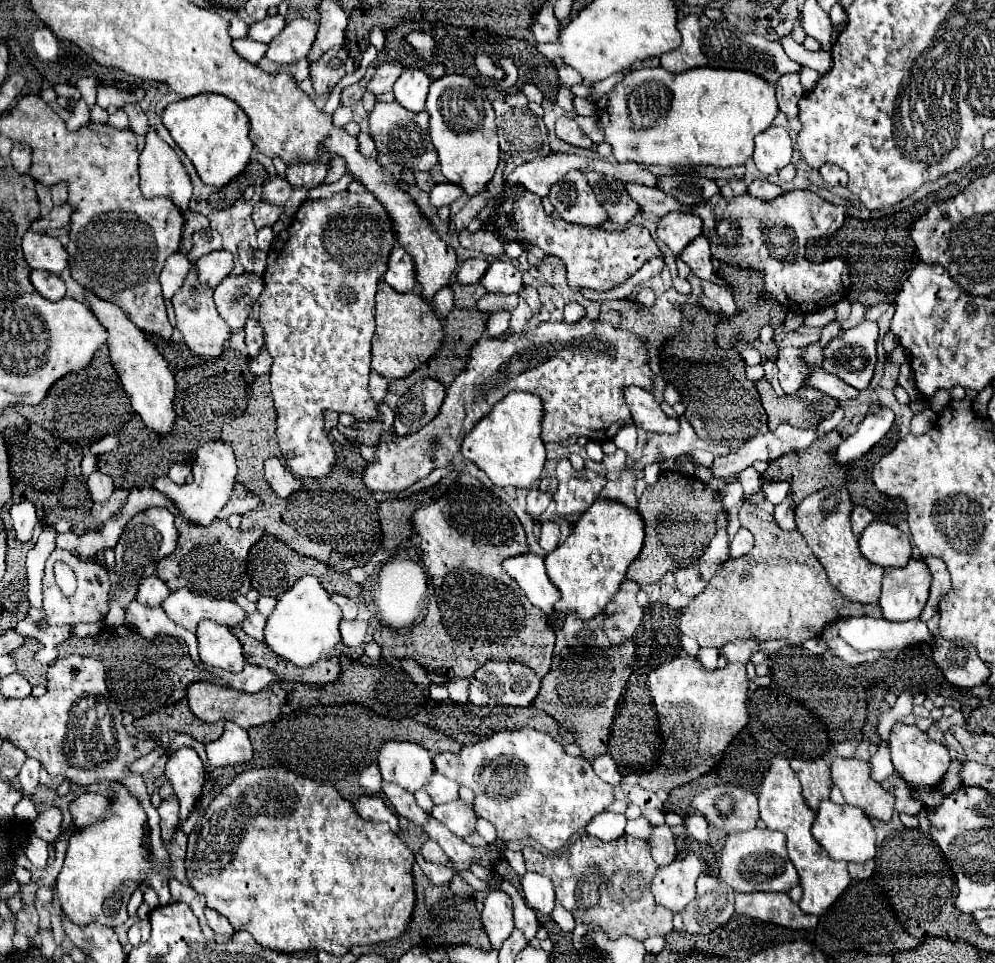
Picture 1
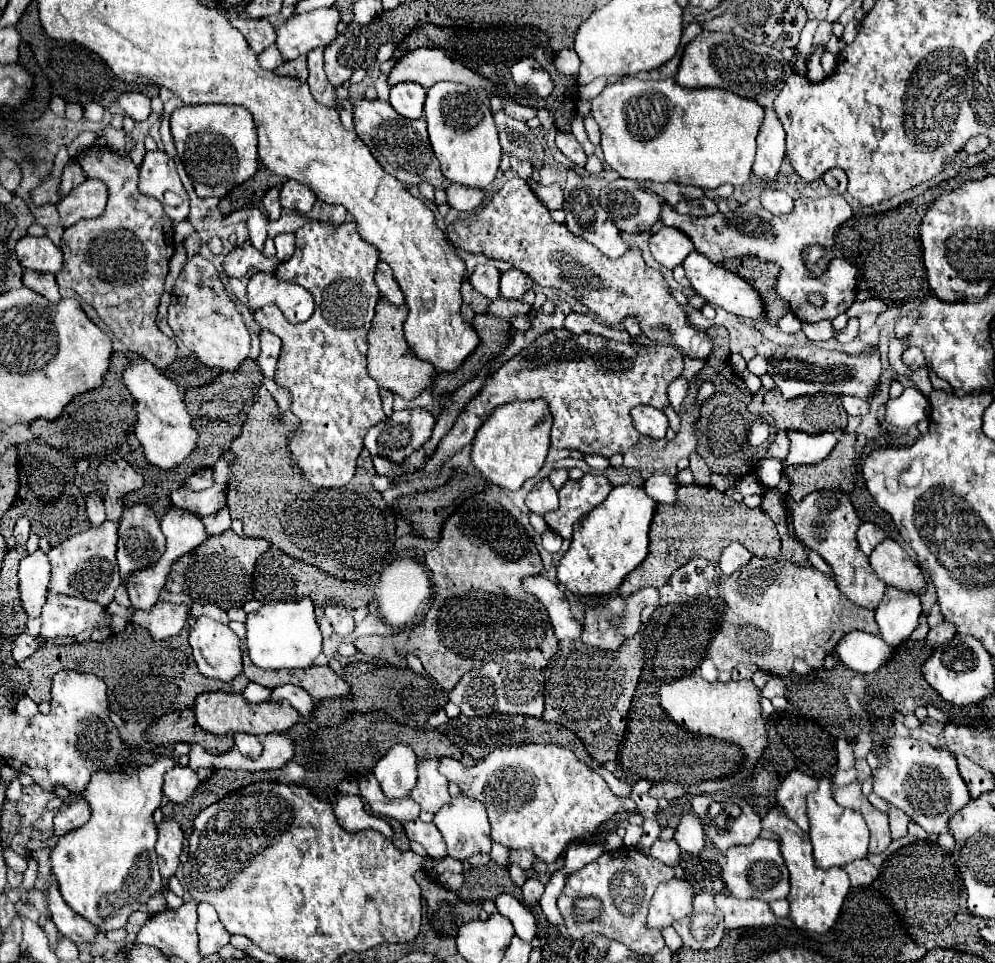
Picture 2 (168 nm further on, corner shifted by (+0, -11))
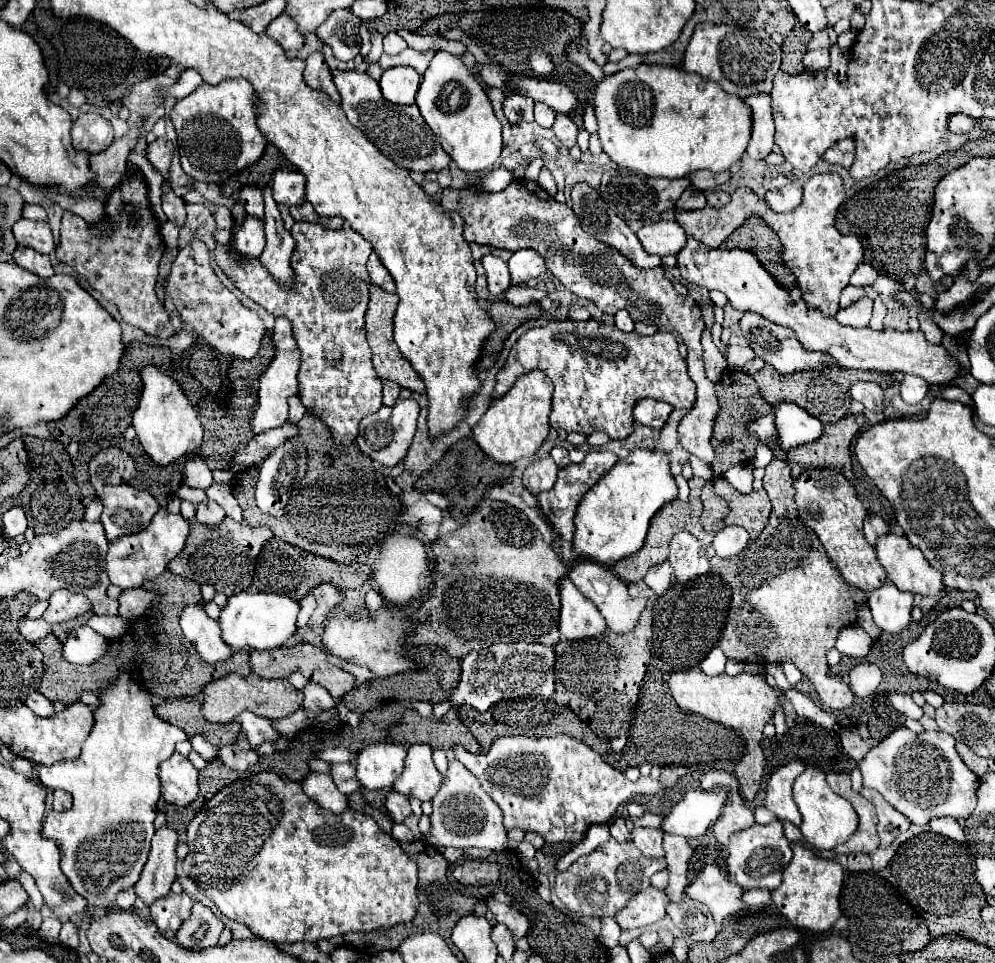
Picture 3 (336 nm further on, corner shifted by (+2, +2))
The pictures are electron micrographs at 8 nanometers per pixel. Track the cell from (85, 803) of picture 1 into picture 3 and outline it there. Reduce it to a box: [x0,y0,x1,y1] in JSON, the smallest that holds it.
[54,791,72,811]

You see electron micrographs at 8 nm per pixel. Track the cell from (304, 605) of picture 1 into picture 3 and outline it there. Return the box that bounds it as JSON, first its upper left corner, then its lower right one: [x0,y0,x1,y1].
[218,591,298,651]

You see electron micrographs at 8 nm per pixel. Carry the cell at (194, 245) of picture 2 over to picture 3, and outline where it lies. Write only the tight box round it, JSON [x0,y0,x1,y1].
[162,191,186,227]

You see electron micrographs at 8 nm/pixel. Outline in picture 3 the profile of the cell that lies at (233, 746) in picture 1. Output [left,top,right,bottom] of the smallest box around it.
[240,711,280,749]

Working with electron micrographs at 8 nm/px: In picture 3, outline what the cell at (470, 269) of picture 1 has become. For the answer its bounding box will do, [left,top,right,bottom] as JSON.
[482,255,512,295]

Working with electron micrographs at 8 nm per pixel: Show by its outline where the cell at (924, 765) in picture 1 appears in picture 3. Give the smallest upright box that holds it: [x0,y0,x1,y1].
[858,727,978,825]

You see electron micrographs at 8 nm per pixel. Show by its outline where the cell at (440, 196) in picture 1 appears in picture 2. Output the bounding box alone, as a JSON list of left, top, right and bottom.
[446,184,484,212]

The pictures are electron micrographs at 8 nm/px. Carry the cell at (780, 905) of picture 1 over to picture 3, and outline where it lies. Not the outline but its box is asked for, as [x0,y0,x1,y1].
[684,865,746,923]

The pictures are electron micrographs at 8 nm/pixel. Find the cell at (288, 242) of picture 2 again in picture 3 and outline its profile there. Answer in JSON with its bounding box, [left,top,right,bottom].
[272,171,304,231]

